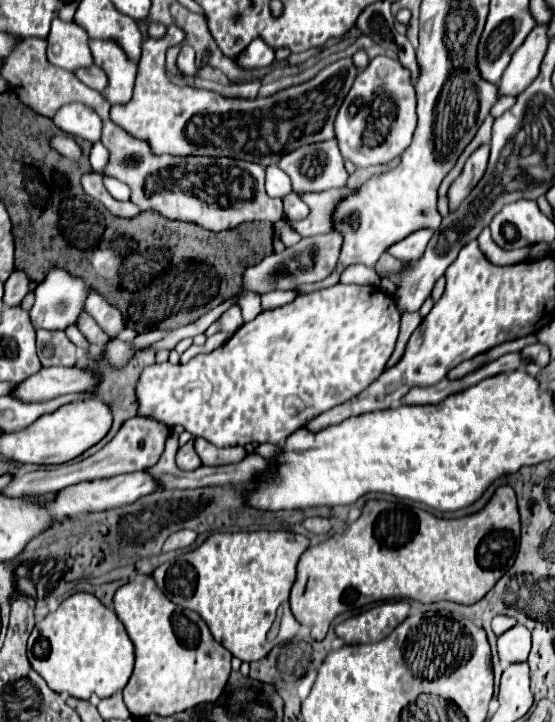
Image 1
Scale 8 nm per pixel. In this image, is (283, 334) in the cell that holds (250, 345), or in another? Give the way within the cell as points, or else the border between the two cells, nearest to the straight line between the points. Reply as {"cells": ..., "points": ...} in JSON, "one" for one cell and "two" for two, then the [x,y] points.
{"cells":"one","points":[[266,333]]}

